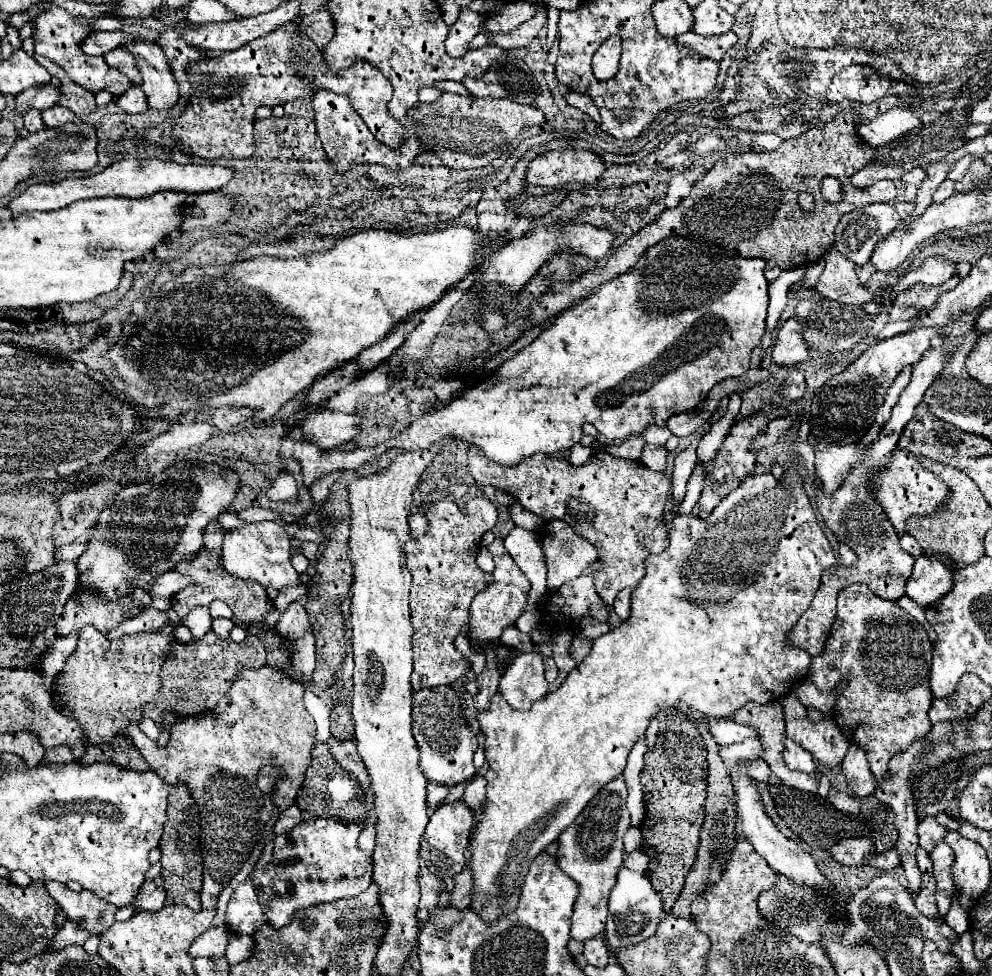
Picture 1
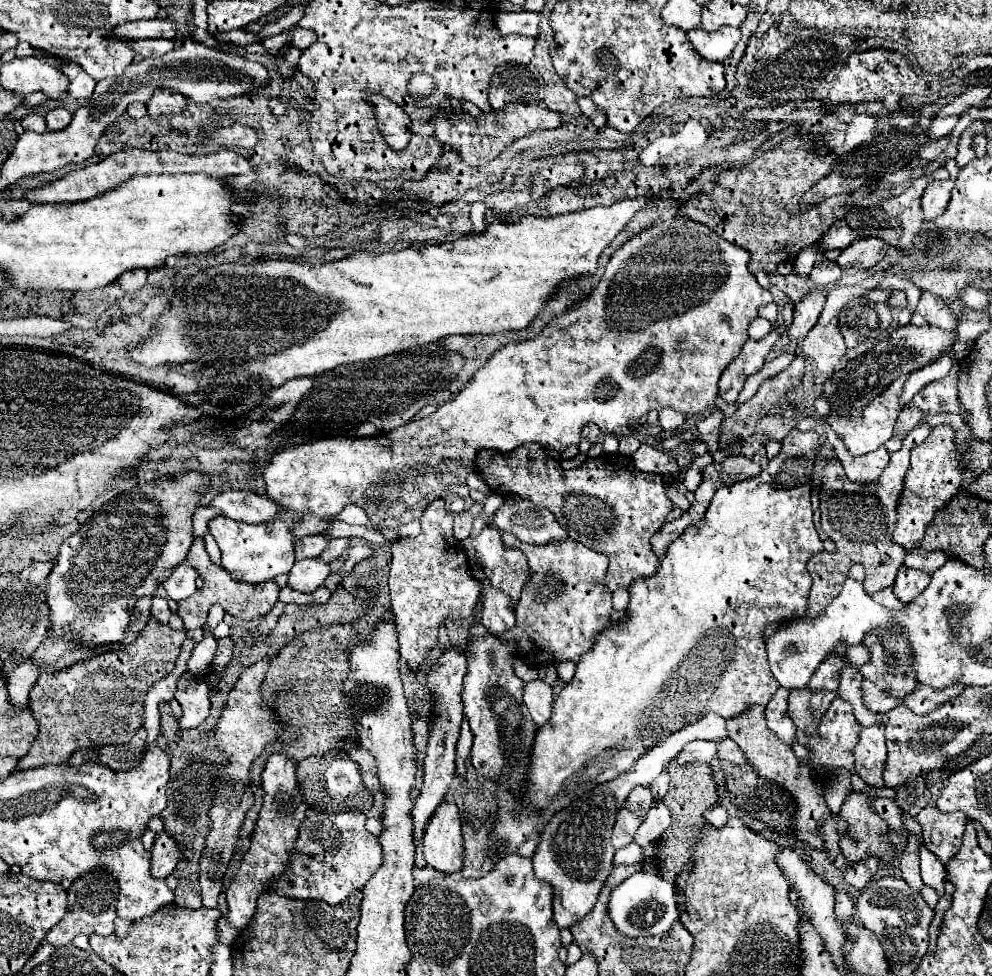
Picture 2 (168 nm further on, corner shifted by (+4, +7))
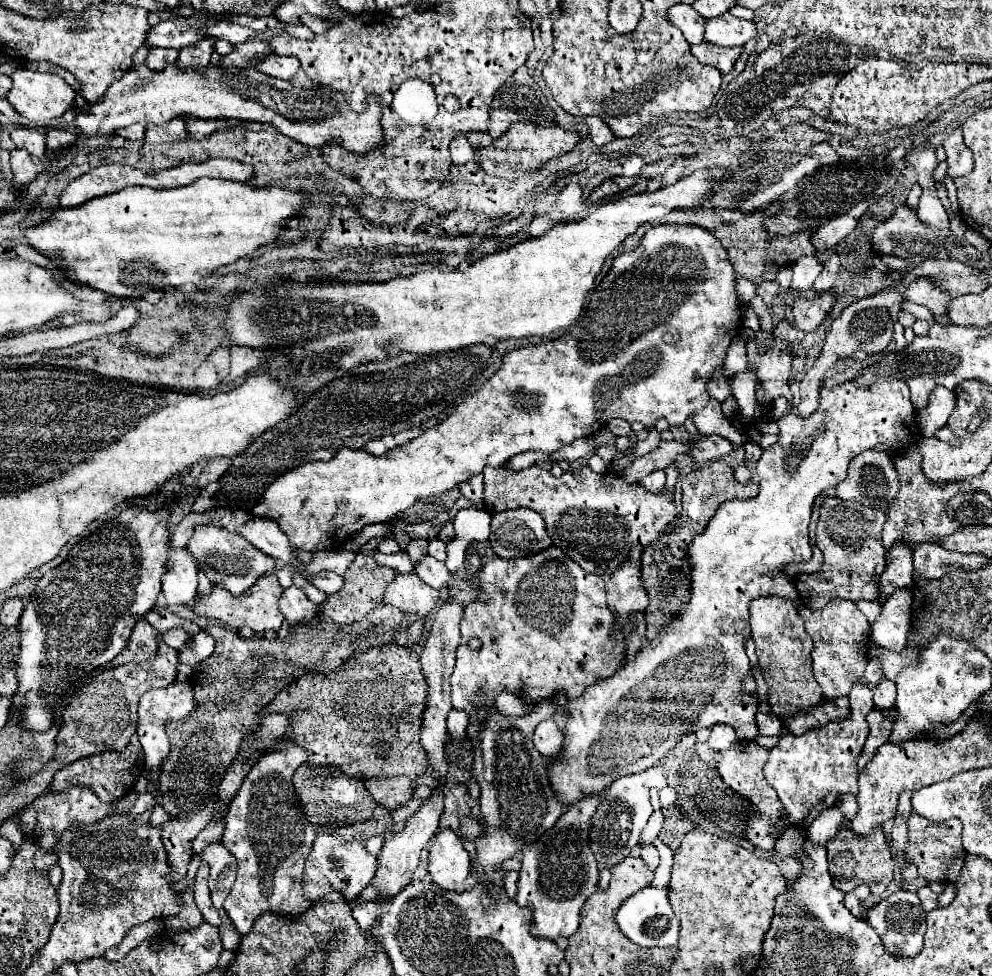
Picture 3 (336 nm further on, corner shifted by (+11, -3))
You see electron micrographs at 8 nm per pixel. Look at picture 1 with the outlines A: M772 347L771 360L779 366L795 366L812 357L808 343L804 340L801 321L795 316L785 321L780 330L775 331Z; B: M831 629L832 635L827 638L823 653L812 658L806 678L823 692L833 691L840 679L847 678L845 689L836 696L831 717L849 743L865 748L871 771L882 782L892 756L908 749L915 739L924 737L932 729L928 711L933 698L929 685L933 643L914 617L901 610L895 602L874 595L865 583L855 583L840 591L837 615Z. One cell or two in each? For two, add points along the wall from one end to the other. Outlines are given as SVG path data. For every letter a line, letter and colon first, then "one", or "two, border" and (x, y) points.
A: one
B: one

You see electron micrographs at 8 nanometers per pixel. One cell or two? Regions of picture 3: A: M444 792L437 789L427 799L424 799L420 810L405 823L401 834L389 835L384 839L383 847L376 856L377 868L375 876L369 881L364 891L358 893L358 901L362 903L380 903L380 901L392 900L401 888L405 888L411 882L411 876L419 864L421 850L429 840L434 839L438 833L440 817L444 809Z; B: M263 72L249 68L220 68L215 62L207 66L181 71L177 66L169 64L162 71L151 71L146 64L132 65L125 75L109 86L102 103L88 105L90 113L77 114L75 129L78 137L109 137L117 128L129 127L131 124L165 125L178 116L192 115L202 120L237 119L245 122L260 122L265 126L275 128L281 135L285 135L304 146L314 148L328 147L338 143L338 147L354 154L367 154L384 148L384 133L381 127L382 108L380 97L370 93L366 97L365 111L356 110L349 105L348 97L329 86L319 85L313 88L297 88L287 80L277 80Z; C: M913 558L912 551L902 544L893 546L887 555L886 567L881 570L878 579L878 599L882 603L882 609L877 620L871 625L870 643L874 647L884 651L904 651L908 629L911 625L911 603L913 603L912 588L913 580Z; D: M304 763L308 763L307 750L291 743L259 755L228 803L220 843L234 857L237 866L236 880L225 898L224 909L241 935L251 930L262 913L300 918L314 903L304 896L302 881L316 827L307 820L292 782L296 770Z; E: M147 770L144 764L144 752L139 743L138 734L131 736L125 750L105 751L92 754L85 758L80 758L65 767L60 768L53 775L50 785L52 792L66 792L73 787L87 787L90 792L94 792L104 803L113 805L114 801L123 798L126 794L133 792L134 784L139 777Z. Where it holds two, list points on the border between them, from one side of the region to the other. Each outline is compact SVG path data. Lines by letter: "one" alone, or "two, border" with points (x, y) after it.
A: one
B: one
C: two, border (911, 589), (896, 590), (882, 603)
D: one
E: one

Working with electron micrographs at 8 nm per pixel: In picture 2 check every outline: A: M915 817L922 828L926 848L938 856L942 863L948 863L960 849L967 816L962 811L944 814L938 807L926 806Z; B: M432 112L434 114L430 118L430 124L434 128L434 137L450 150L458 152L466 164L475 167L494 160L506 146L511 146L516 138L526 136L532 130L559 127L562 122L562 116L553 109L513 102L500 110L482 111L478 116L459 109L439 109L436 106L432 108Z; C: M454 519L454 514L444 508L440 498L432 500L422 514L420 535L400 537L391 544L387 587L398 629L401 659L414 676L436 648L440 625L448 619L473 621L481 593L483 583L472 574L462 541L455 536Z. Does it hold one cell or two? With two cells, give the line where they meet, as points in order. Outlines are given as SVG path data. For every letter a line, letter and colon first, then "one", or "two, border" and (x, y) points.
A: one
B: one
C: one

